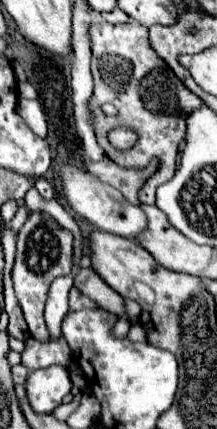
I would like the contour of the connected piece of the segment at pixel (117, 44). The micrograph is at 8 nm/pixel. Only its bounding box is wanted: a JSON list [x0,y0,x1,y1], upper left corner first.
[91,20,201,204]

